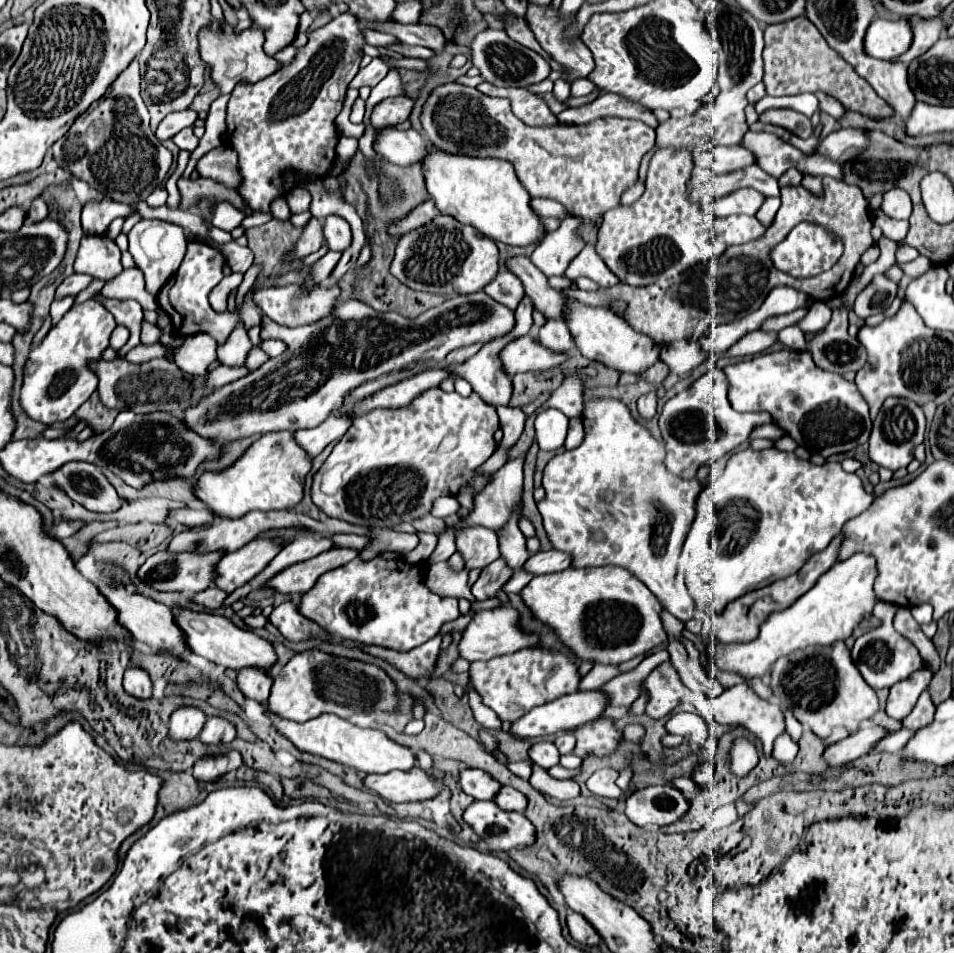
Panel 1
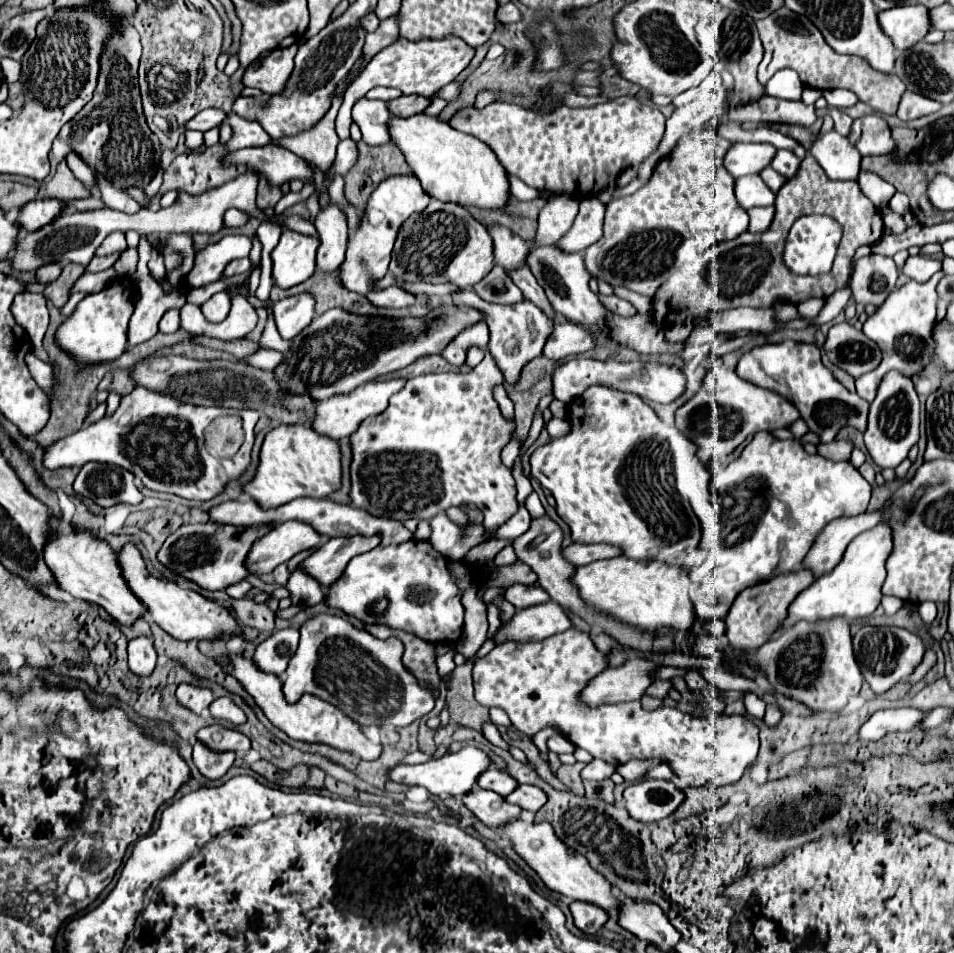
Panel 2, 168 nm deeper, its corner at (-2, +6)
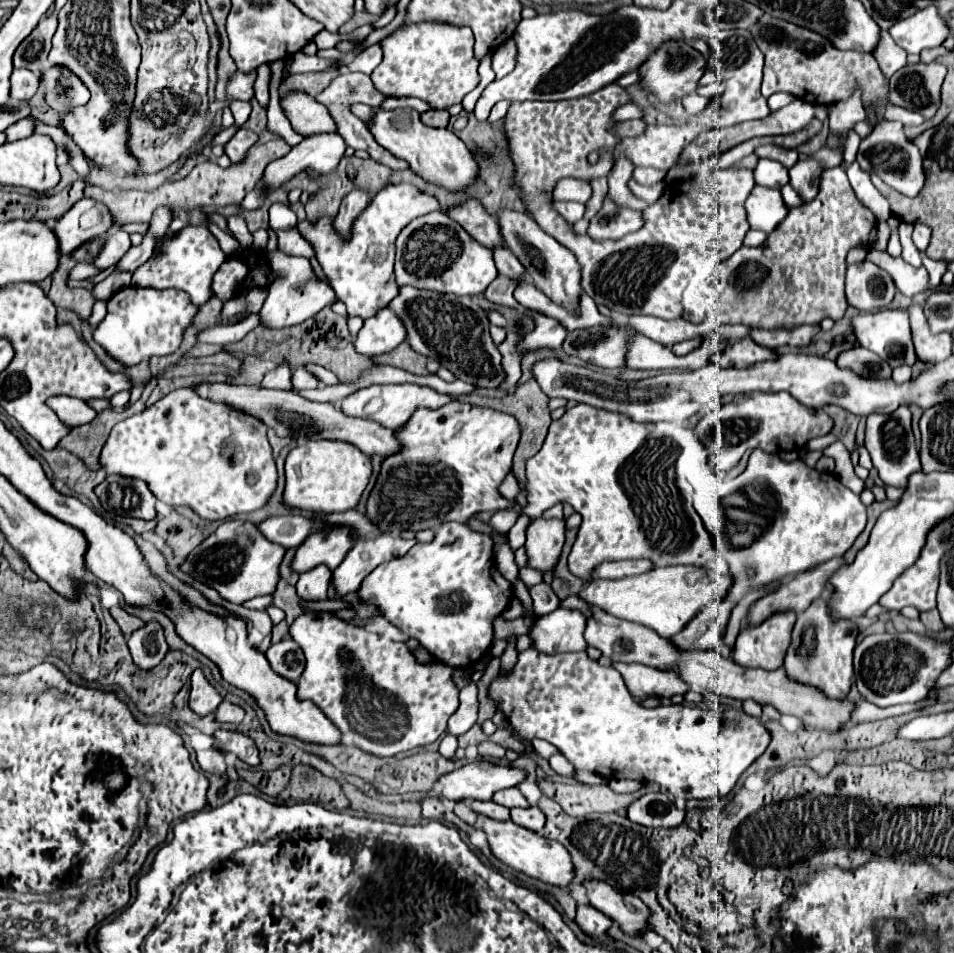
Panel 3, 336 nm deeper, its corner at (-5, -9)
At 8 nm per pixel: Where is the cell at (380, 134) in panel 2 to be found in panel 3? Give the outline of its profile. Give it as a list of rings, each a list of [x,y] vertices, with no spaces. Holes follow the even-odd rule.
[[[356,103],[356,105],[352,105],[352,113],[354,113],[358,119],[362,119],[366,125],[370,125],[372,119],[374,119],[374,107],[364,105],[364,103]]]

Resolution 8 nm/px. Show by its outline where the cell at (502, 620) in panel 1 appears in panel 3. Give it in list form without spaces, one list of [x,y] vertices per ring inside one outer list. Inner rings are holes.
[[[558,607],[548,615],[536,617],[528,635],[534,649],[546,655],[556,655],[564,651],[586,651],[588,643],[584,641],[582,633],[584,615],[576,609]]]

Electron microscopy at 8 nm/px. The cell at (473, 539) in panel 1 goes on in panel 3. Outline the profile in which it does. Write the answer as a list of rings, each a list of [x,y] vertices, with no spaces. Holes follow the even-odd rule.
[[[544,582],[528,588],[528,591],[537,616],[546,615],[560,606],[560,599],[552,591],[551,586]]]

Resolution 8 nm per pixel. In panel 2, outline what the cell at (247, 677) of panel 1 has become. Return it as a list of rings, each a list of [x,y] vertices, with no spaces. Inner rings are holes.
[[[297,628],[277,630],[257,646],[253,660],[263,672],[273,672],[281,676],[297,650],[297,642],[299,642]]]

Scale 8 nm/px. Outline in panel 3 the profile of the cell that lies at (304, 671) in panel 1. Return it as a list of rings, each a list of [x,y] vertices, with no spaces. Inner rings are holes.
[[[328,613],[300,615],[290,625],[290,635],[306,655],[306,667],[296,681],[298,699],[310,699],[316,703],[324,715],[340,727],[342,735],[360,749],[392,757],[400,751],[434,743],[446,731],[446,721],[458,707],[458,689],[452,683],[452,667],[444,663],[416,663],[416,657],[404,643],[394,643],[388,637],[366,631],[364,627],[346,625]]]

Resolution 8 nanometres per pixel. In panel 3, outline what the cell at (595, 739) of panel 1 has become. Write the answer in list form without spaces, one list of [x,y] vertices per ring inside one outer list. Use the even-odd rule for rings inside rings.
[[[536,649],[518,653],[518,661],[510,671],[500,671],[490,687],[488,699],[504,719],[512,725],[520,739],[534,741],[544,739],[560,749],[562,755],[576,767],[592,771],[606,781],[610,779],[634,779],[652,781],[680,799],[712,799],[726,797],[746,767],[750,767],[768,747],[770,733],[760,719],[746,715],[740,709],[712,711],[684,705],[646,709],[638,705],[628,693],[622,675],[614,667],[602,667],[592,661],[586,651],[544,655]]]

